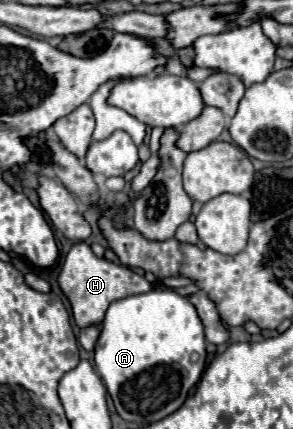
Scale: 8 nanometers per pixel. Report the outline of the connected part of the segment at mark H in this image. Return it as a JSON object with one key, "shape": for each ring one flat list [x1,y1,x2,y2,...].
{"shape":[[85,242,71,246,71,250,65,256,65,262,61,266,57,282,59,282,59,288,63,290,63,294,71,302,73,318,75,318,75,324,79,328,85,328,91,324,101,324,105,310,109,308,109,304,113,300,121,300,121,298,127,298,131,294,143,294,143,292,153,290,151,282,147,282,143,276,135,274,127,266,113,264,105,258,97,258]]}

